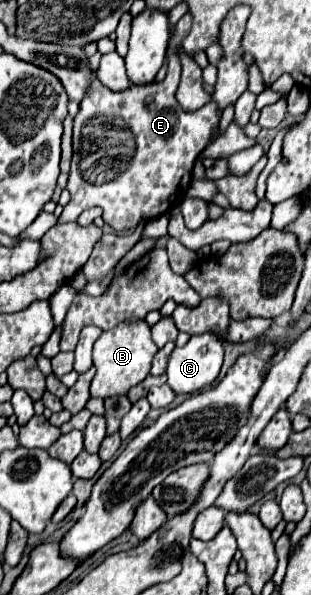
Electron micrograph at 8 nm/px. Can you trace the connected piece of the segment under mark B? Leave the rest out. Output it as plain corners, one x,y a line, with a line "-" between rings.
133,321
131,325
129,323
121,323
109,331
103,331
101,337
95,341
95,347
93,347
93,367
97,369
93,381
91,381
91,397
101,397
101,399
107,399
107,397
117,397
117,395
127,395
127,391
135,385
139,385
147,375
149,375
149,369
151,369
151,361
155,357
155,353
159,351
159,347
153,343
151,339
151,329
147,327
145,321

